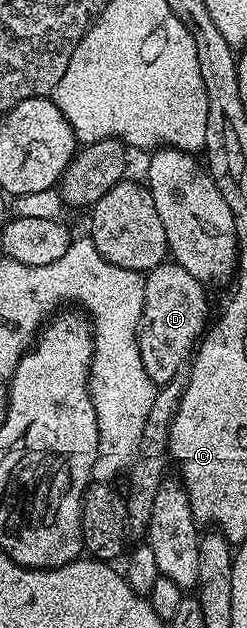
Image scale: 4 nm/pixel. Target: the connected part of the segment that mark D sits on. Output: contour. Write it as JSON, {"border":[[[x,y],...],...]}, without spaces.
{"border":[[[163,262],[151,268],[144,279],[146,281],[145,302],[142,304],[142,316],[138,329],[138,349],[145,372],[156,386],[161,386],[177,377],[176,370],[186,358],[189,359],[193,348],[207,329],[209,318],[205,285],[194,275],[188,274],[188,270],[184,270],[177,262]]]}

